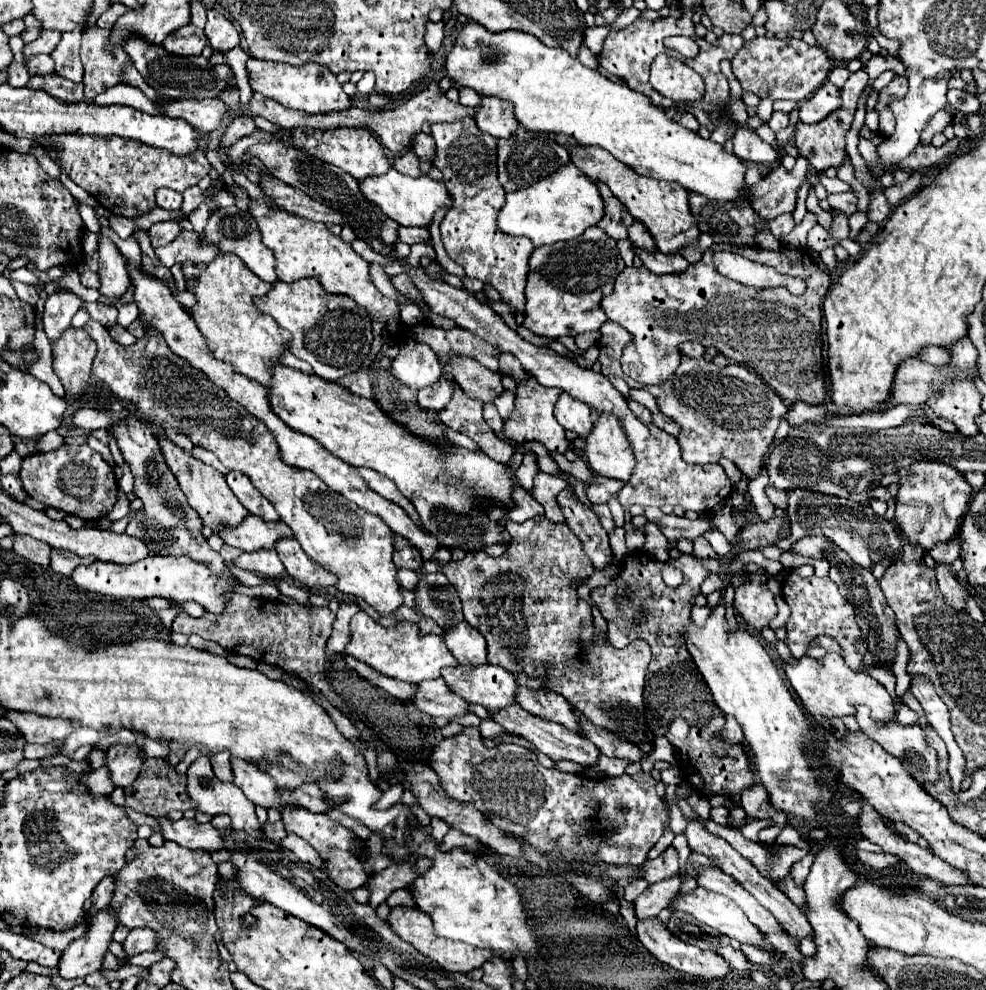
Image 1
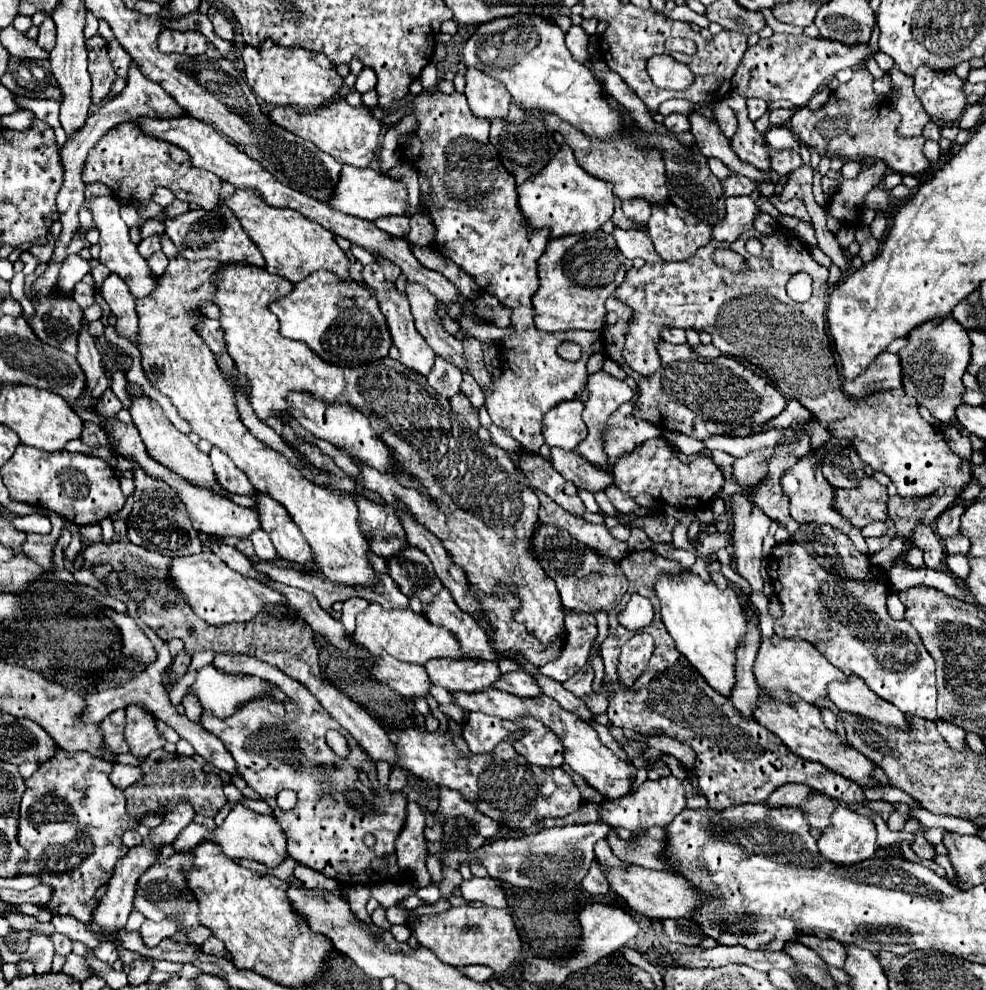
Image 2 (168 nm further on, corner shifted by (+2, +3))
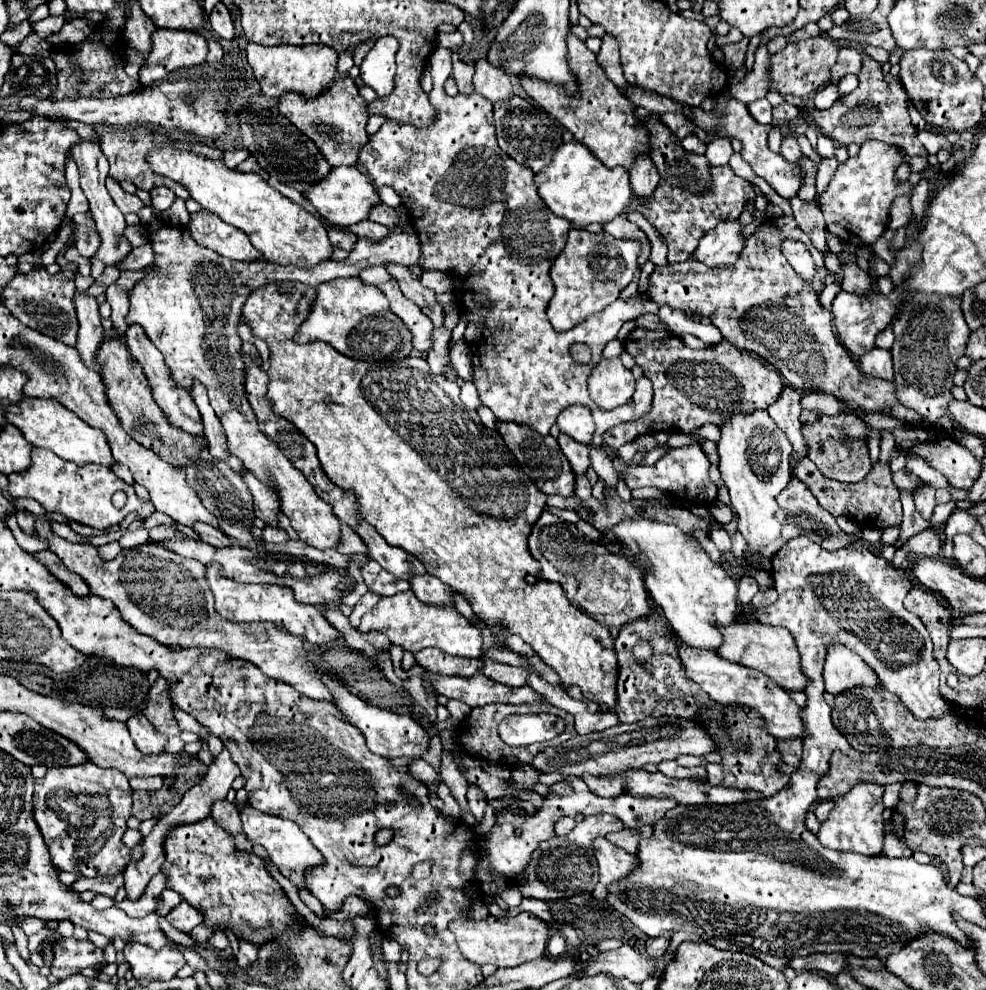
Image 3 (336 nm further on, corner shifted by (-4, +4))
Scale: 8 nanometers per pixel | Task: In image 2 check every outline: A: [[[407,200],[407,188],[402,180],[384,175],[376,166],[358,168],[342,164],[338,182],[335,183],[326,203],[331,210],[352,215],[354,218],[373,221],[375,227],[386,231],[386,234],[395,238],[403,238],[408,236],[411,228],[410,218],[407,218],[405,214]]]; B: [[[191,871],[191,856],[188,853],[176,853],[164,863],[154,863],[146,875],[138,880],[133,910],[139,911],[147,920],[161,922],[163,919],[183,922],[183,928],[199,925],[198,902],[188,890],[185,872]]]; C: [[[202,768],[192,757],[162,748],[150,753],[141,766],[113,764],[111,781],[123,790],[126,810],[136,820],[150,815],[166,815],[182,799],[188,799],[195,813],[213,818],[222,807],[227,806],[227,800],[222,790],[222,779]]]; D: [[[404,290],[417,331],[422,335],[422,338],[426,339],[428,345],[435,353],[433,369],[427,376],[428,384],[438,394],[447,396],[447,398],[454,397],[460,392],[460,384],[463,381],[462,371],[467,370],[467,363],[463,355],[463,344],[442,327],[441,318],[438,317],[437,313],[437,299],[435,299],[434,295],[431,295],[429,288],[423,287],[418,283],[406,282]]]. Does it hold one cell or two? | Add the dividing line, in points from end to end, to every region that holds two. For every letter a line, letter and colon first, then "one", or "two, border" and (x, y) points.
A: two, border (405, 214), (387, 214), (373, 221)
B: one
C: two, border (141, 766), (143, 771), (141, 777), (135, 783), (122, 789)
D: two, border (435, 355), (443, 356), (461, 371)

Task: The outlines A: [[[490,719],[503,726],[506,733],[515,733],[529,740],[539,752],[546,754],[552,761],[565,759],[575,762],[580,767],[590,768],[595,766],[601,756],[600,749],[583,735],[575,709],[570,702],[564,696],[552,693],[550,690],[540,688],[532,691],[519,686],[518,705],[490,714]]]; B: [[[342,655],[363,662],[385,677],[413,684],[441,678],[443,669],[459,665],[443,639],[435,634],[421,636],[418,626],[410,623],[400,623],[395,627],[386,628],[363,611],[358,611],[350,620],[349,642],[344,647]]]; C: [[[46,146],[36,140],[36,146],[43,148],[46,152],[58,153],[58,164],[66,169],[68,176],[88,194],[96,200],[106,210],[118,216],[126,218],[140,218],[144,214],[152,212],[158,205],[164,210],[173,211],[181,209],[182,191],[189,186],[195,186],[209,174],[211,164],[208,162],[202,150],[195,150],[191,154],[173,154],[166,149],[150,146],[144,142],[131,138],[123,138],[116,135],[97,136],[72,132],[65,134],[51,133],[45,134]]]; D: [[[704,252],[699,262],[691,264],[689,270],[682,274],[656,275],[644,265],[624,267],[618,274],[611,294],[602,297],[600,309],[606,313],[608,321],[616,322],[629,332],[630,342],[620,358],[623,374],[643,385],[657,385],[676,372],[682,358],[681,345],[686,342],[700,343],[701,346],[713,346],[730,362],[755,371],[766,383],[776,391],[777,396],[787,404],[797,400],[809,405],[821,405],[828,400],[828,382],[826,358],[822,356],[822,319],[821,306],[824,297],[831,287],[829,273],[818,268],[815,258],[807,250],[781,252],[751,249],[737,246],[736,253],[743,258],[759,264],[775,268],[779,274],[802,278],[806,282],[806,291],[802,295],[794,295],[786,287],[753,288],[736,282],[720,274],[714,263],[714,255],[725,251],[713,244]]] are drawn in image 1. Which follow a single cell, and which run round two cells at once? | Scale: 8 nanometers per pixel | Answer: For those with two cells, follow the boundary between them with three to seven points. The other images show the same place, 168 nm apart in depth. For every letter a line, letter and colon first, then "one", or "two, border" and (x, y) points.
A: two, border (518, 705), (533, 715), (555, 721), (582, 735)
B: one
C: two, border (180, 193), (170, 187), (161, 187), (155, 194), (155, 202), (157, 204)
D: one

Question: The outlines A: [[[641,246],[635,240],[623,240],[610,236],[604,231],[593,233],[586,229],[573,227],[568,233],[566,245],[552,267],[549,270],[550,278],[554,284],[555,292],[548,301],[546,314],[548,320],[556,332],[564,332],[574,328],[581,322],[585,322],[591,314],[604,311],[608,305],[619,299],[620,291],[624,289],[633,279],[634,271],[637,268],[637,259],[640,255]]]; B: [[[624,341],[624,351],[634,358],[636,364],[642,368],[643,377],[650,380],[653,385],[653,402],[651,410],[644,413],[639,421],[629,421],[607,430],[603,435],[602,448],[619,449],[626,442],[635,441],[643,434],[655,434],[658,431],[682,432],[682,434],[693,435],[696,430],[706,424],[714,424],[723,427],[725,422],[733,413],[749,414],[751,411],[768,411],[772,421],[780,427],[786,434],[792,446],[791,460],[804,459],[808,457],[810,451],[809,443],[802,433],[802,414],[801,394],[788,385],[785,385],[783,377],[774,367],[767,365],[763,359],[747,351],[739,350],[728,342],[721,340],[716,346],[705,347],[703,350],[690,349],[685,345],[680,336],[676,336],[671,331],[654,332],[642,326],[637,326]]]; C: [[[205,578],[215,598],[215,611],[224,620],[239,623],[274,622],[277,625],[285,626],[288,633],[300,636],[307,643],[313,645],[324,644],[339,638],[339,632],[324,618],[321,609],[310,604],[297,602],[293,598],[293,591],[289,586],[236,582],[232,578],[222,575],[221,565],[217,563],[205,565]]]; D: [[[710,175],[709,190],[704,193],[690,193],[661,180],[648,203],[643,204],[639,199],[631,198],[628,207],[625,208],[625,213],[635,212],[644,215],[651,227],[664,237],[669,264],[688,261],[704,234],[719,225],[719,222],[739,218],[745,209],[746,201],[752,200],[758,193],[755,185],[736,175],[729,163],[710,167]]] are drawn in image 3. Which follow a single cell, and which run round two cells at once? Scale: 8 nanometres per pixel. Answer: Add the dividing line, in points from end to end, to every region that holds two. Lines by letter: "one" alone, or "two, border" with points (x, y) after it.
A: one
B: two, border (785, 385), (779, 396), (767, 408), (768, 410)
C: one
D: one

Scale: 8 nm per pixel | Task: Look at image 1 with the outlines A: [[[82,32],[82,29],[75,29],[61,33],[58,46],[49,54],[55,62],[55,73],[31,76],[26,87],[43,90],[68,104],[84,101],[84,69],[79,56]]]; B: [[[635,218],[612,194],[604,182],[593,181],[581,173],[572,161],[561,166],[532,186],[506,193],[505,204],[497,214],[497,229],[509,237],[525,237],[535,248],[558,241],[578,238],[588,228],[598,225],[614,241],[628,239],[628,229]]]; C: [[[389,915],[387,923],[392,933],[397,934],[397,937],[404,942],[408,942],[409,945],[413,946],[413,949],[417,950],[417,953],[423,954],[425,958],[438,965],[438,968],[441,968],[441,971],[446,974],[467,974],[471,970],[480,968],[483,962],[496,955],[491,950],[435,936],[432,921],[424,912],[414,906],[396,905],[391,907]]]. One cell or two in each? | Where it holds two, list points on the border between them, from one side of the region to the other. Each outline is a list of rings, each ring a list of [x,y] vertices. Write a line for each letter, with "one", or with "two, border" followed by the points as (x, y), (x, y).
A: two, border (55, 74), (65, 77), (70, 81), (82, 83)
B: two, border (595, 181), (603, 203), (602, 216), (597, 221), (597, 224)
C: one

